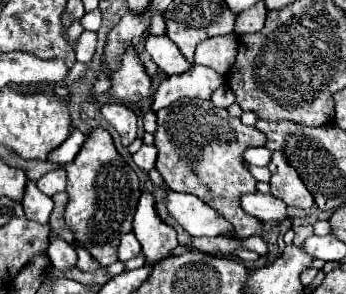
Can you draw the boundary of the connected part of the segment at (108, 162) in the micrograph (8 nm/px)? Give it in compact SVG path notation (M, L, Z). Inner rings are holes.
M95 128L87 136L83 150L75 156L75 162L65 166L69 204L65 210L65 222L75 232L75 240L85 246L101 266L117 262L117 246L121 234L131 232L131 220L141 196L139 178L131 166L115 150L113 138L105 128Z

